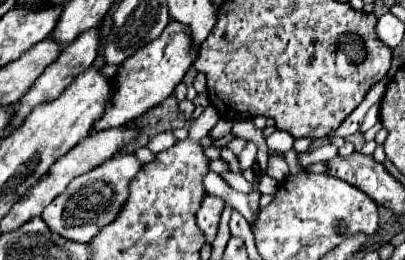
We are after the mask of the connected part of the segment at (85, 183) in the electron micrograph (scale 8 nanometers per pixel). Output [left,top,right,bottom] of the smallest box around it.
[41,154,141,242]

